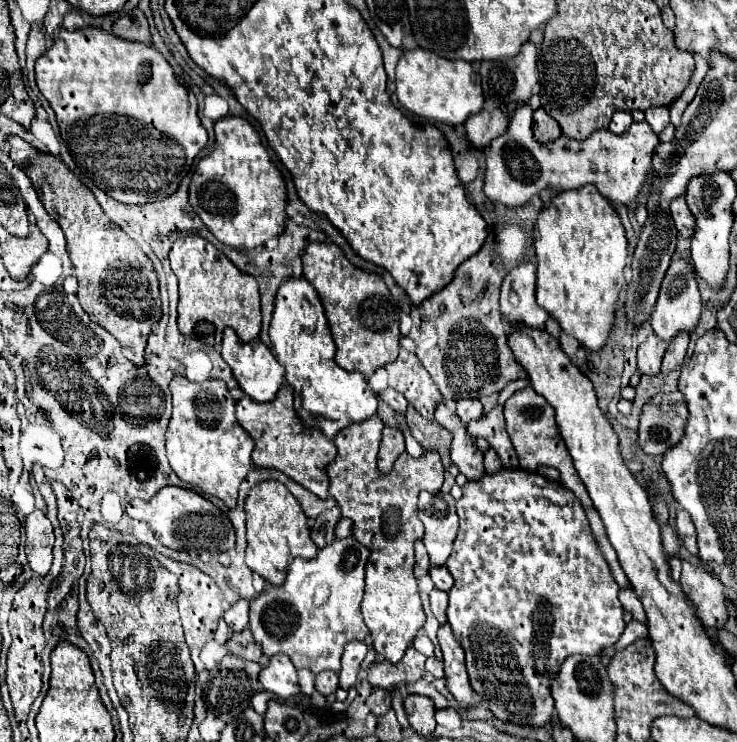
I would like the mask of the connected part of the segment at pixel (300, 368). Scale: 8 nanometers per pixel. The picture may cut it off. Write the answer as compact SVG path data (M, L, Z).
M301 277L301 279L289 279L283 283L275 297L275 311L269 327L269 337L273 343L273 351L277 361L285 367L285 381L295 389L295 413L301 419L301 423L309 429L321 429L321 433L327 439L333 439L341 429L361 423L375 415L377 411L377 397L369 389L365 377L361 373L347 373L335 363L335 341L327 327L327 317L323 313L323 305L319 301L317 291Z

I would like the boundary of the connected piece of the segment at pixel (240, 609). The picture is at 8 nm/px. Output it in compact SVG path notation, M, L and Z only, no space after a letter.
M245 599L237 601L235 605L231 605L229 611L225 611L223 619L225 619L229 631L243 631L247 627L247 621L249 621L247 611L249 611L249 601L245 601Z

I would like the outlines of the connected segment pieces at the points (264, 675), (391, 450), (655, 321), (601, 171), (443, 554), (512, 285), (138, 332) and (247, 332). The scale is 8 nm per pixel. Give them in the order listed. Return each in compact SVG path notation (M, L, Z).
M285 655L271 657L269 665L261 669L259 681L267 691L275 693L279 699L289 699L301 691L297 683L297 669Z
M385 427L383 429L383 441L381 441L381 449L379 449L379 469L381 473L389 473L393 467L395 457L399 457L405 451L405 437L399 429L391 429Z
M675 257L663 277L659 299L651 313L651 329L653 329L653 333L657 333L657 337L661 337L665 343L669 343L679 333L691 335L699 323L699 317L701 317L701 297L699 297L697 283L693 279L693 267Z
M523 105L513 115L509 129L491 141L485 149L487 181L483 179L483 193L489 201L503 203L505 207L523 207L531 197L549 189L553 195L593 183L601 195L613 205L635 203L647 177L653 169L655 147L659 145L657 133L653 133L647 121L633 123L623 135L615 135L609 129L597 129L587 139L577 141L561 135L555 141L539 143L531 133L531 107Z
M427 493L419 495L419 519L425 525L423 543L427 547L429 559L433 567L445 565L451 549L453 539L457 535L457 511L455 499L449 493Z
M521 263L509 271L501 285L501 313L511 325L525 323L545 329L549 313L535 303L535 263Z
M9 135L7 141L11 147L9 157L27 173L47 213L61 225L67 237L67 253L79 281L77 297L81 307L121 343L123 355L141 367L145 363L143 349L147 335L161 317L159 285L151 261L123 229L117 229L117 225L105 217L95 195L59 157L31 147L17 135Z
M181 237L169 251L171 267L179 279L179 317L177 325L185 337L207 347L219 347L223 329L233 327L241 341L255 341L261 331L261 299L257 281L239 271L213 243L193 237Z

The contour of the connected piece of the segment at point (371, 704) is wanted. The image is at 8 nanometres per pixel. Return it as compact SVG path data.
M373 689L373 693L367 699L367 707L373 715L385 715L391 709L391 695L383 689Z

